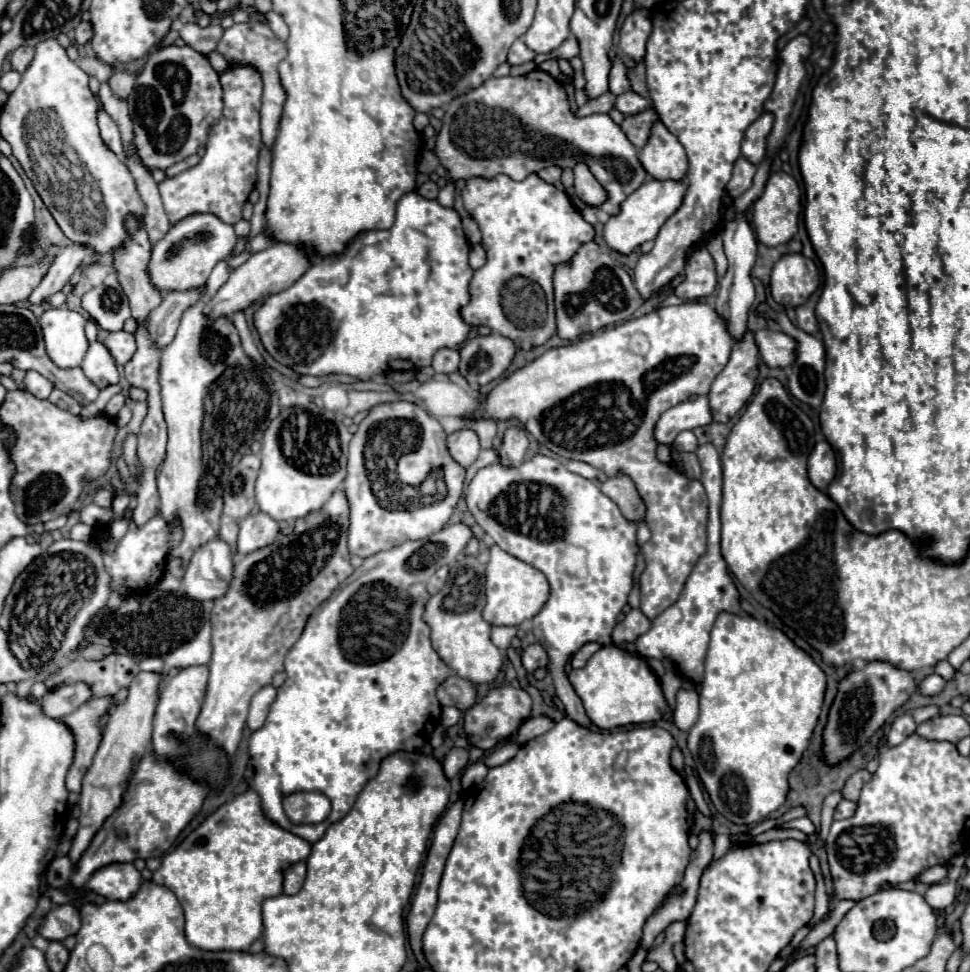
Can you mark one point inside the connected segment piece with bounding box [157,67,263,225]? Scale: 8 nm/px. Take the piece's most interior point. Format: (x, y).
(220, 183)

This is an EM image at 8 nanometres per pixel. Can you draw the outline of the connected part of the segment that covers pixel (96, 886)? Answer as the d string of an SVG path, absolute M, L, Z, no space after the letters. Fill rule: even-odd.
M111 863L97 869L87 887L107 899L125 901L129 899L141 885L141 873L135 869L133 863Z

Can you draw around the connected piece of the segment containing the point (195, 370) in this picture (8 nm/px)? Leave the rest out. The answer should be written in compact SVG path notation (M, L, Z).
M217 263L203 285L205 291L199 301L185 309L175 339L161 351L159 359L159 387L169 427L167 457L157 479L161 513L165 517L165 511L175 511L183 523L183 541L169 555L181 557L185 565L201 545L217 537L223 511L219 485L219 477L223 473L221 467L231 465L239 449L247 449L253 439L261 437L259 433L263 431L263 421L279 415L273 383L269 375L245 355L233 321L229 317L209 319L203 313L203 307L227 281L227 277L227 263Z

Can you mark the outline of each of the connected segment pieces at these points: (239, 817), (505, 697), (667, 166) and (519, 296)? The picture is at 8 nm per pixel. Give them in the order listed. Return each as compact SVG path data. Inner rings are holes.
M245 791L239 797L223 803L213 815L209 815L185 841L167 857L163 857L157 871L153 871L153 883L173 891L185 911L185 935L191 947L203 951L249 951L251 943L261 937L261 901L283 893L283 871L307 859L311 843L273 825L261 811L261 801L255 791Z
M493 687L479 703L475 703L471 709L465 711L463 717L463 731L467 733L467 743L471 747L479 747L483 751L495 749L499 743L507 741L519 727L531 717L531 697L521 687Z
M659 119L653 123L651 135L645 147L639 151L639 161L651 177L661 181L683 179L689 167L683 145L679 145L677 137L671 135Z
M535 173L523 181L513 181L507 175L497 175L493 179L471 177L465 181L461 191L463 207L471 219L479 225L487 251L487 263L473 273L469 285L469 303L459 311L465 323L485 325L493 333L511 339L519 349L531 349L545 345L555 333L555 311L553 311L553 273L557 265L569 263L577 249L595 237L593 225L589 225L577 207L571 203L569 195L543 181Z

